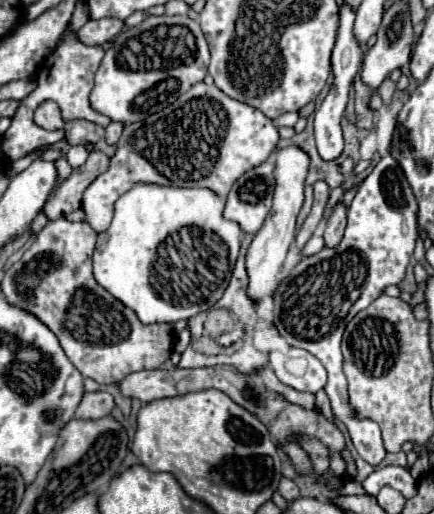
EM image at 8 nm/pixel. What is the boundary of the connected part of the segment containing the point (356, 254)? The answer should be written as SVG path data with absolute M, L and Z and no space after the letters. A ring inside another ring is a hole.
M384 155L372 173L360 183L356 197L348 207L348 225L336 247L324 247L316 255L300 259L290 277L282 281L274 293L274 327L292 345L316 355L328 371L326 393L334 415L344 421L350 439L370 465L378 465L386 457L380 427L368 419L352 419L348 415L346 377L342 373L340 339L346 323L372 301L384 295L388 285L398 285L406 277L406 267L418 239L416 199L410 183L392 155Z

